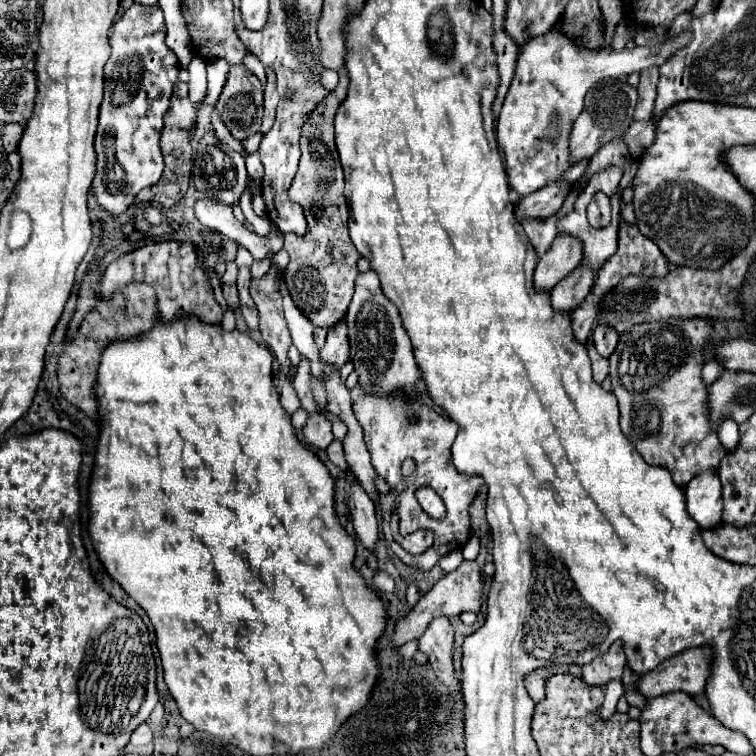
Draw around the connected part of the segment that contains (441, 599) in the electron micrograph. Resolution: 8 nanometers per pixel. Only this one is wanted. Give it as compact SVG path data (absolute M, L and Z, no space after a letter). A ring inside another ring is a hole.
M463 562L461 568L457 568L455 572L451 574L445 574L417 604L415 608L411 608L405 616L401 616L397 622L395 622L395 628L393 628L393 636L391 636L391 642L393 646L403 646L405 642L409 640L417 640L425 630L427 630L427 624L433 620L433 618L439 618L439 616L459 616L467 610L471 612L479 612L481 608L481 588L483 588L483 580L481 580L481 572L479 572L479 566L477 562Z

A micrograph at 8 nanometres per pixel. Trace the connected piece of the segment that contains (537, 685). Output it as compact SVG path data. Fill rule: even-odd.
M537 672L525 676L525 688L527 688L529 696L533 698L533 702L537 702L545 696L545 680Z

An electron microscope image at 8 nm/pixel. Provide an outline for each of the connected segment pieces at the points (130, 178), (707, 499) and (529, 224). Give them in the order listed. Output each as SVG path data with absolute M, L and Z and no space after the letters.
M133 4L123 18L113 24L109 44L113 52L105 66L105 96L95 134L97 172L93 178L93 196L105 212L119 216L133 204L139 190L157 184L163 174L159 132L163 128L163 112L167 112L173 84L177 82L179 62L165 44L161 8Z
M703 472L685 486L685 504L689 516L701 528L715 528L721 522L723 500L717 472Z
M547 218L547 220L525 220L523 230L531 242L531 246L537 252L537 258L541 258L549 246L555 240L555 224L557 218Z

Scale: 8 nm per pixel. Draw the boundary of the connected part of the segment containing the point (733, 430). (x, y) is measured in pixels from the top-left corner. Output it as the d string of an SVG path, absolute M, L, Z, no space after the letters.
M725 420L723 426L719 426L719 442L721 442L721 448L725 452L733 452L737 448L737 442L739 442L739 434L737 434L737 426L731 422L731 420Z

